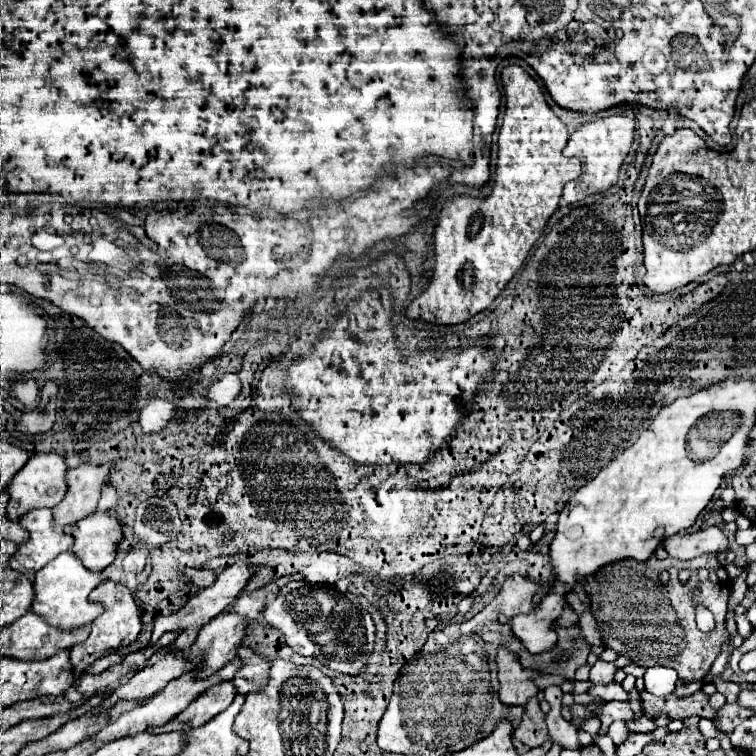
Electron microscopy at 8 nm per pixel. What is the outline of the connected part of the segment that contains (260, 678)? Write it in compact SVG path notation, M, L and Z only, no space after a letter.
M240 648L238 658L244 662L244 666L232 678L234 686L238 688L238 694L248 696L252 692L260 692L260 688L264 688L264 684L268 682L270 660L260 654L254 654L250 648Z

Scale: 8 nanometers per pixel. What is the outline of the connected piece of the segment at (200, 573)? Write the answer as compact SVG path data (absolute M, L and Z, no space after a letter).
M200 568L200 570L186 570L184 574L186 574L186 578L188 578L192 584L196 584L198 588L210 586L210 584L216 580L216 576L218 576L216 570L206 570L206 568Z

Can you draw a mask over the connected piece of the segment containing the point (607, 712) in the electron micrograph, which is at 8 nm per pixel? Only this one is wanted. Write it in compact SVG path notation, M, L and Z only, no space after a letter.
M610 701L603 705L600 721L601 728L598 732L600 736L606 735L607 730L613 721L633 720L634 714L629 704L620 701Z

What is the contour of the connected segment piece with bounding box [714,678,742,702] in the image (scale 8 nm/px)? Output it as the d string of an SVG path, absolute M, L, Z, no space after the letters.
M716 678L716 680L714 680L714 684L716 684L718 692L720 692L720 694L724 694L724 696L728 698L728 702L736 702L738 692L742 690L742 686L740 686L740 684L736 684L736 682L724 682L722 678Z

